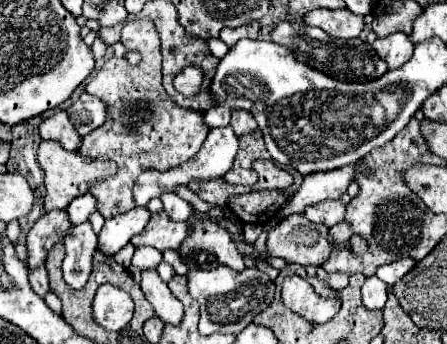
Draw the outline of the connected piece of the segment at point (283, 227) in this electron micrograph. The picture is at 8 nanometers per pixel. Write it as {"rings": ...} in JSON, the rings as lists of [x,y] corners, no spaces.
{"rings":[[[290,215],[268,229],[268,253],[300,265],[322,265],[334,251],[328,241],[328,227],[308,221],[304,215]]]}

